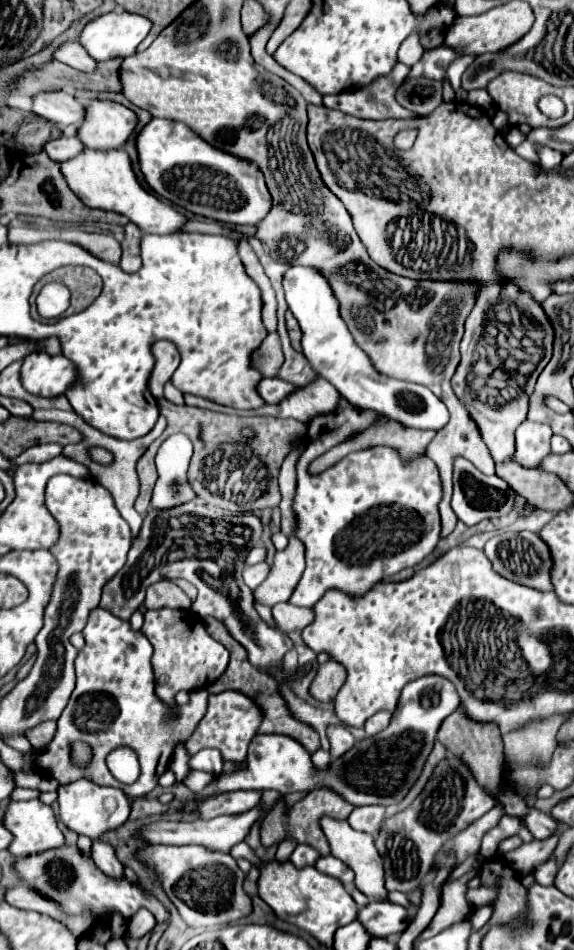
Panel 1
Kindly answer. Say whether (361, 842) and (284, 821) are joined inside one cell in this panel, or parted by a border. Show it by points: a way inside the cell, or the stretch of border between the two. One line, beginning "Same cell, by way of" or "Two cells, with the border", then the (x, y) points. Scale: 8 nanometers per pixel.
Two cells, with the border (330, 855), (330, 847), (320, 826), (320, 820), (323, 817), (337, 818), (338, 820), (347, 819)

